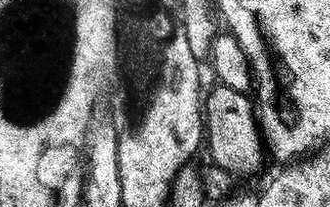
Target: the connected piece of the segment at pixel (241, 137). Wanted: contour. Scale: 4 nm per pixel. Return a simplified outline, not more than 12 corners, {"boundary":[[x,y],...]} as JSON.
{"boundary":[[221,84],[204,98],[213,165],[232,176],[262,166],[249,97]]}

